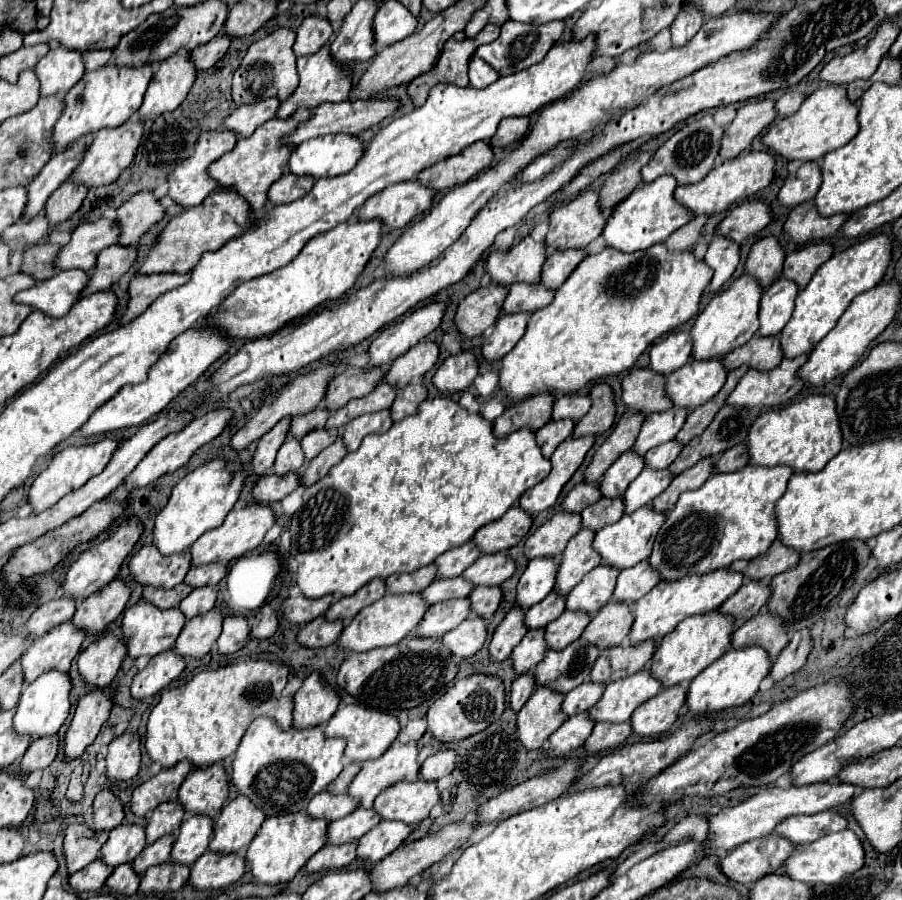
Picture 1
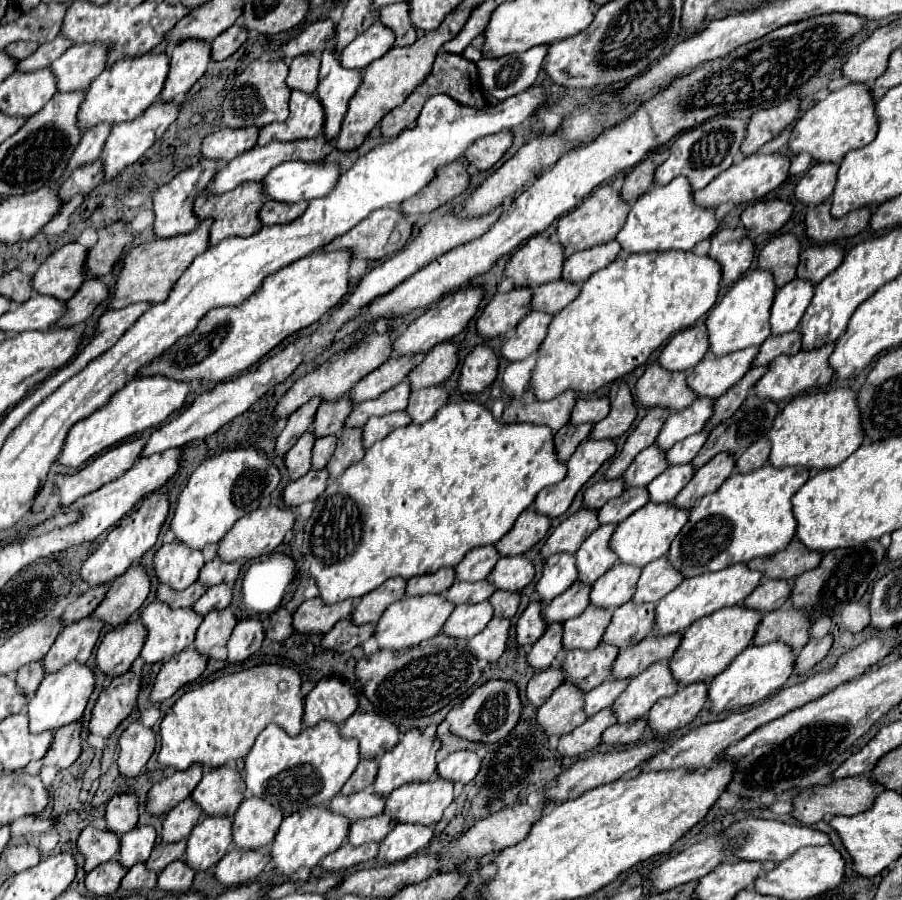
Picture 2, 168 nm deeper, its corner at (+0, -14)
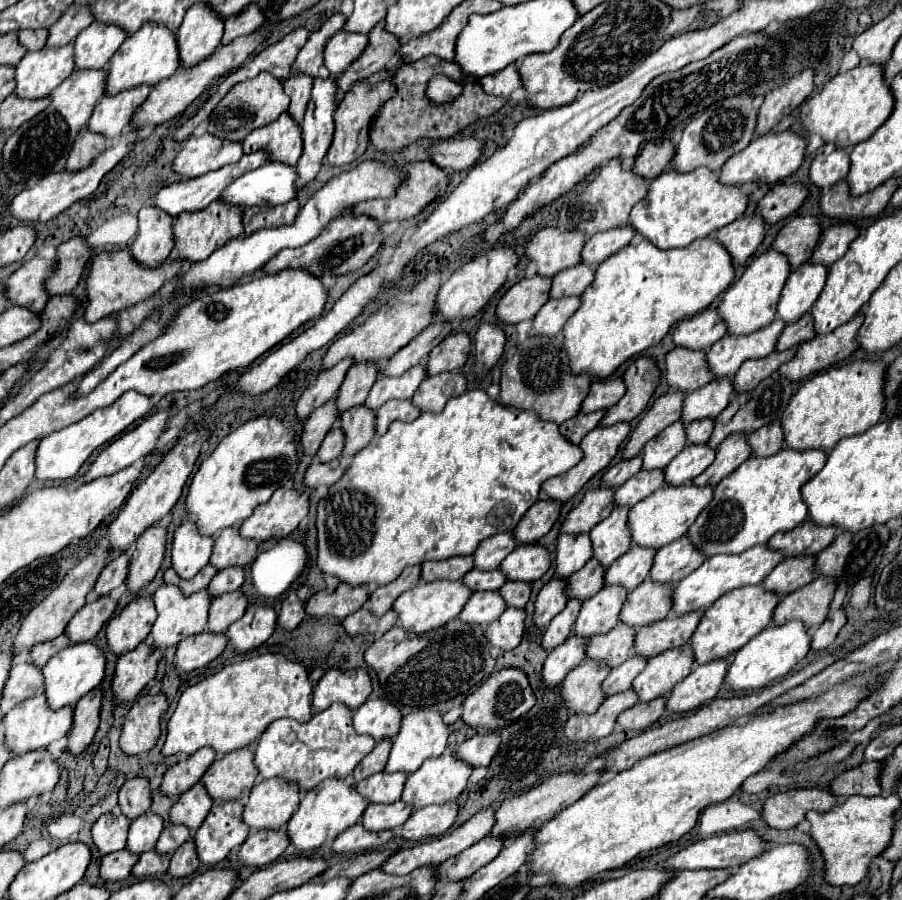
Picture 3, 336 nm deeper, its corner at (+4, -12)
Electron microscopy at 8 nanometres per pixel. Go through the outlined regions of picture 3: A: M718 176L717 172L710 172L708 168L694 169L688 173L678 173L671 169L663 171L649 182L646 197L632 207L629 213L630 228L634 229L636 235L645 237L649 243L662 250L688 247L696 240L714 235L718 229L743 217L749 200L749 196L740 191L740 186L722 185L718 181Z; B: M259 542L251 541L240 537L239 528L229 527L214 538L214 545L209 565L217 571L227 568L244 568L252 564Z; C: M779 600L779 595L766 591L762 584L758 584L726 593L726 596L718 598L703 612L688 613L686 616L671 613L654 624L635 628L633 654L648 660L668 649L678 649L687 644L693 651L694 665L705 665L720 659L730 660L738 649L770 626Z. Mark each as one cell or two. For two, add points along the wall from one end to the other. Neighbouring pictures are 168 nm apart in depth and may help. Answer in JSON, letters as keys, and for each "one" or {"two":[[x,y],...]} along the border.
{"A":"one","B":"one","C":{"two":[[703,612],[695,628],[687,643]]}}

